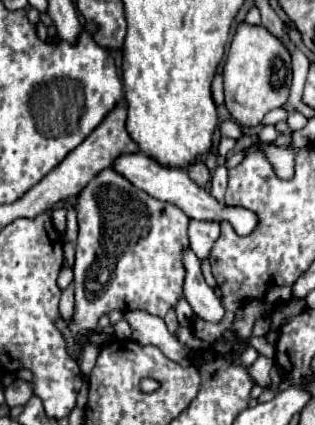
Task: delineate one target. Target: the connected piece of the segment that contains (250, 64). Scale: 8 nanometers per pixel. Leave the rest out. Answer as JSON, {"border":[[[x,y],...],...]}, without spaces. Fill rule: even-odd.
{"border":[[[246,23],[238,25],[222,75],[224,93],[228,95],[228,111],[242,127],[262,125],[262,119],[268,111],[284,107],[288,103],[292,85],[290,53],[264,27],[252,27]]]}

